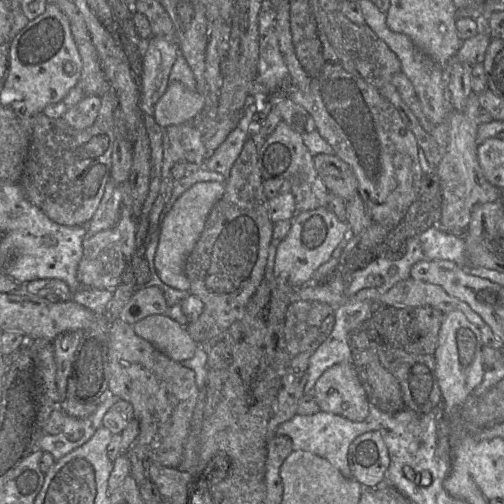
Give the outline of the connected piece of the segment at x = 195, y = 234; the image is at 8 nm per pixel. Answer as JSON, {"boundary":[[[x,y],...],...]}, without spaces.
{"boundary":[[[217,181],[196,183],[175,201],[163,218],[154,262],[161,281],[166,285],[177,290],[190,291],[190,283],[185,273],[187,258],[197,243],[212,208],[224,193],[224,183]]]}

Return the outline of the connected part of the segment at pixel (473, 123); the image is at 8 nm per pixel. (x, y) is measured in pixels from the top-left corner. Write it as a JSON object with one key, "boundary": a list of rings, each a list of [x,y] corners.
{"boundary":[[[470,94],[464,111],[450,113],[449,144],[436,168],[442,193],[440,225],[465,241],[465,231],[470,223],[473,208],[478,204],[494,202],[502,198],[501,189],[485,178],[477,158],[477,113],[480,109],[479,96]]]}

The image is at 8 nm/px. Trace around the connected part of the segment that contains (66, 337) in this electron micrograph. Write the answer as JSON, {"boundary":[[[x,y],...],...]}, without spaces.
{"boundary":[[[84,330],[64,332],[59,334],[53,341],[53,351],[56,362],[56,385],[61,396],[61,402],[65,400],[67,379],[83,333]]]}

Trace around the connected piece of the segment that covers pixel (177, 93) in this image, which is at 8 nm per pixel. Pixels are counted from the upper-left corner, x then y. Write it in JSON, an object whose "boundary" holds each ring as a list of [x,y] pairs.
{"boundary":[[[173,82],[155,106],[155,120],[162,127],[194,120],[207,106],[205,95]]]}

